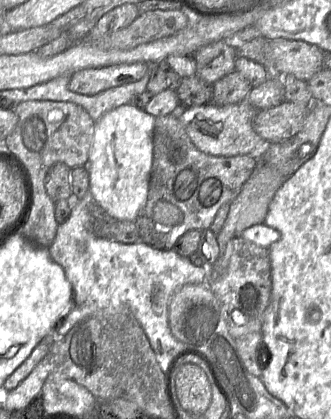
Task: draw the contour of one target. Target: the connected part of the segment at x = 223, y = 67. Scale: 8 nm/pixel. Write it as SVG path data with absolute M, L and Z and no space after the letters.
M218 41L200 48L194 54L197 76L212 86L235 69L236 50L231 41Z

